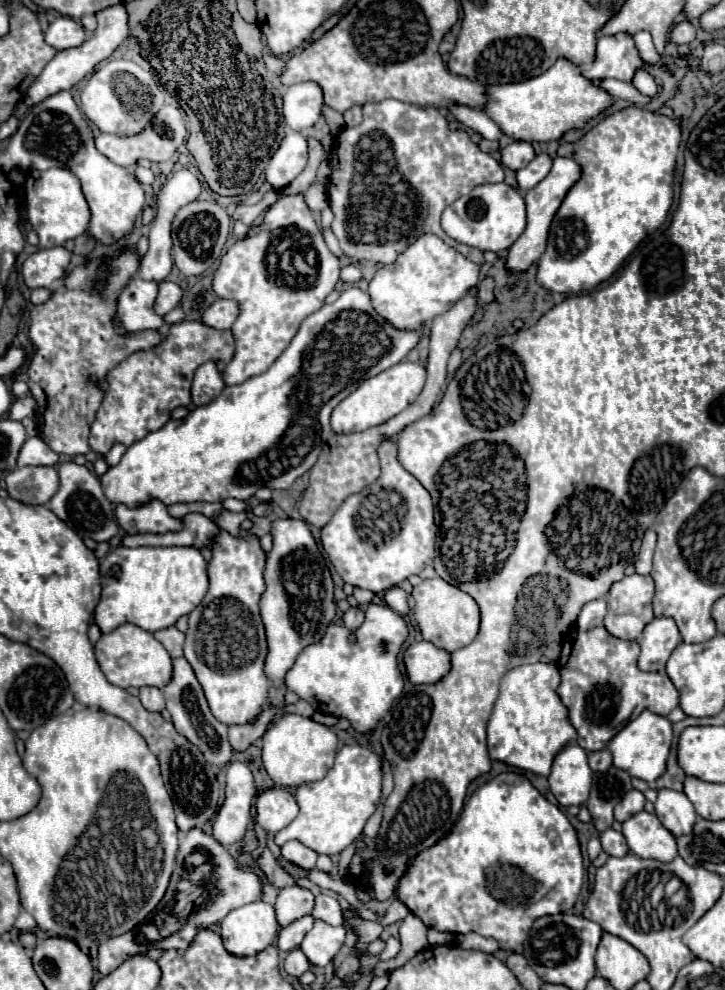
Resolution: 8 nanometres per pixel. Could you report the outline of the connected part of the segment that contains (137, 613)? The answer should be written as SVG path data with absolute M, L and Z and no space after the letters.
M120 545L100 561L100 601L94 611L94 623L102 633L112 633L124 623L138 625L148 633L172 627L182 615L194 611L208 591L206 561L202 553L194 547L124 547Z

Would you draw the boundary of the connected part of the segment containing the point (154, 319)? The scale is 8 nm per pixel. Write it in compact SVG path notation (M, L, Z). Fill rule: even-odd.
M134 277L118 297L118 317L130 333L160 329L162 317L154 311L158 283Z

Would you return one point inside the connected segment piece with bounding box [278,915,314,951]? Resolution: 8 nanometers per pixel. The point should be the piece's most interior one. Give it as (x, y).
(290, 937)

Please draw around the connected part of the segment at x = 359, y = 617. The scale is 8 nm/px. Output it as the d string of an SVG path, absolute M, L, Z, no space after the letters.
M350 607L346 613L344 613L344 625L350 629L350 631L356 631L360 625L364 623L364 609L354 609Z

